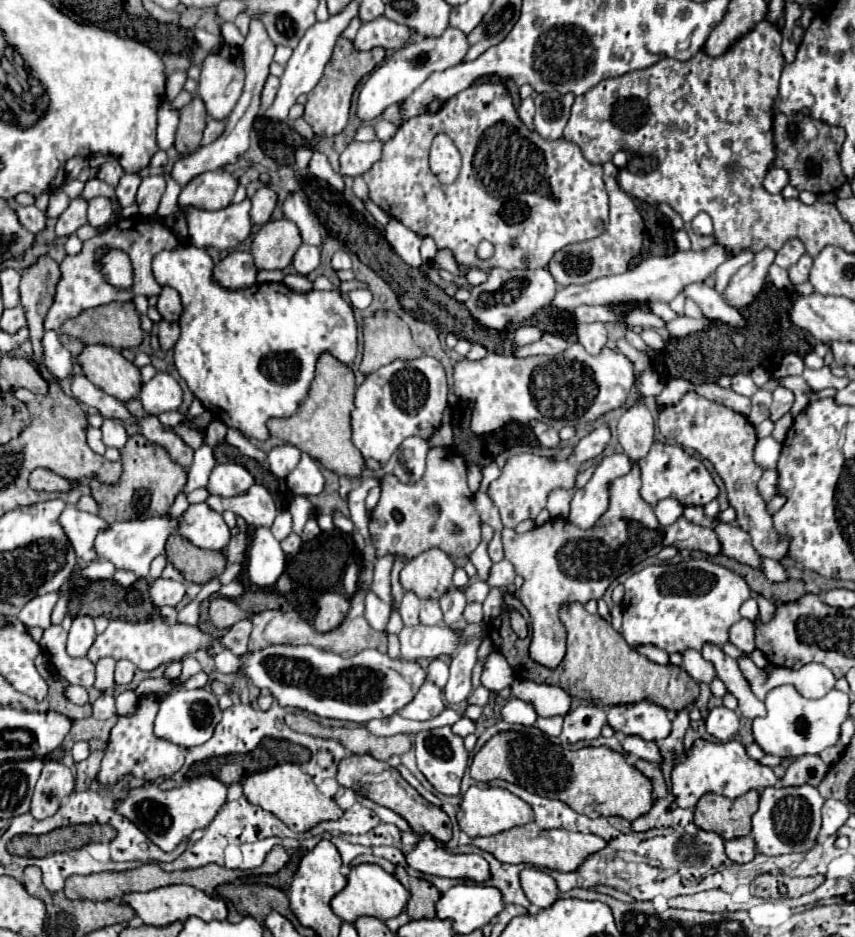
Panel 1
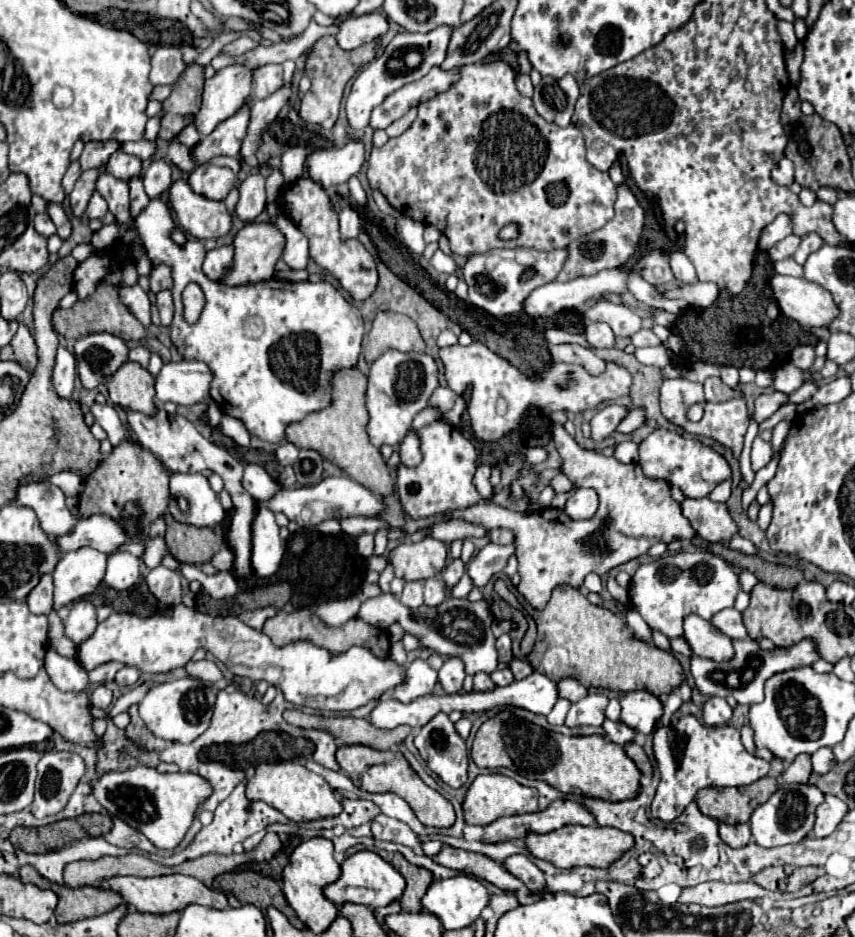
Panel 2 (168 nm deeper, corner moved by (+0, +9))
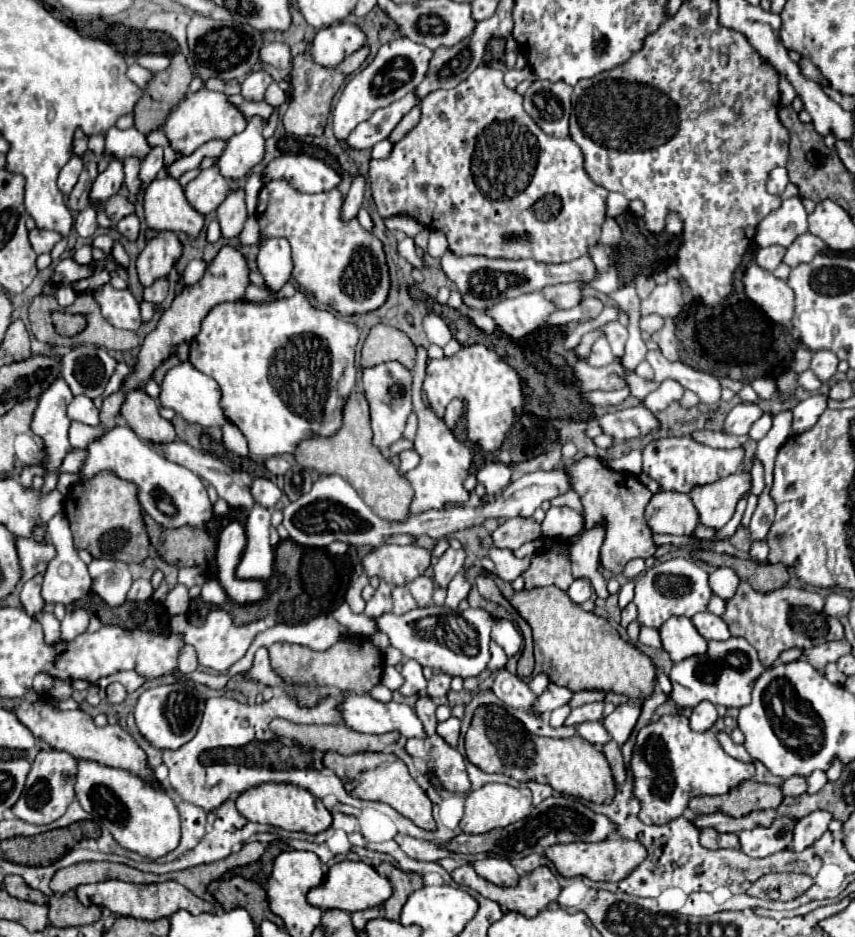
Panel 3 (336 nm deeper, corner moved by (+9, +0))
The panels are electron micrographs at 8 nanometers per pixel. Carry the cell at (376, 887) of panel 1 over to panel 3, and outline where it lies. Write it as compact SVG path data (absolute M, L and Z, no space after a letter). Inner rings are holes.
M342 861L342 863L336 863L336 865L330 867L324 883L308 893L308 901L310 901L310 905L314 905L322 911L342 909L342 911L354 913L354 911L364 911L364 909L370 909L370 907L378 907L390 895L392 895L390 881L386 877L382 877L374 867L370 867L362 861Z

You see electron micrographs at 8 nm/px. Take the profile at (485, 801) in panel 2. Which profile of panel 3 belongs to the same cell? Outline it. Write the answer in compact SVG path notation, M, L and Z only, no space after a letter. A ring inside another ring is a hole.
M488 783L476 791L470 791L466 797L466 811L460 821L460 829L464 833L486 833L498 827L506 827L522 817L528 817L532 811L532 793L526 787L510 787L500 783Z

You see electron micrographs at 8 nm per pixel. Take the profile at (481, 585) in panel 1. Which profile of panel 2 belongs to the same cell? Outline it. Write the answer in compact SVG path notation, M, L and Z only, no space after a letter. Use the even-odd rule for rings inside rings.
M467 574L461 576L461 580L455 584L455 588L451 588L451 596L453 598L467 598L467 594L471 592L473 584L471 584L471 578Z

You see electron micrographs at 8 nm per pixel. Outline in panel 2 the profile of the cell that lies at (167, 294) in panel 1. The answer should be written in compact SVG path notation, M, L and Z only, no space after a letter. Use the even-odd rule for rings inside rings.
M165 264L153 266L151 274L149 274L149 282L151 282L151 290L157 294L159 290L171 288L173 286L173 278L171 278L171 268Z

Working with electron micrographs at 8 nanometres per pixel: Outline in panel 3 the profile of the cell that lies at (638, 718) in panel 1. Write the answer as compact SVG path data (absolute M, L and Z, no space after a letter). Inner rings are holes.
M626 703L626 705L616 707L616 711L612 715L608 715L602 723L608 729L608 733L612 735L612 739L618 745L624 745L630 739L638 717L640 717L640 705Z

